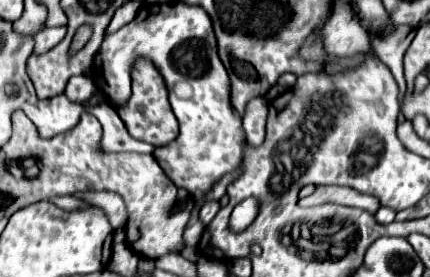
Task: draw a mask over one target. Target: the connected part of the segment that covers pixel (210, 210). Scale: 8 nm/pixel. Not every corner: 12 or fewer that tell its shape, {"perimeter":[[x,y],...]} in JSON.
{"perimeter":[[206,201],[200,209],[200,221],[208,225],[218,213],[220,203]]}

